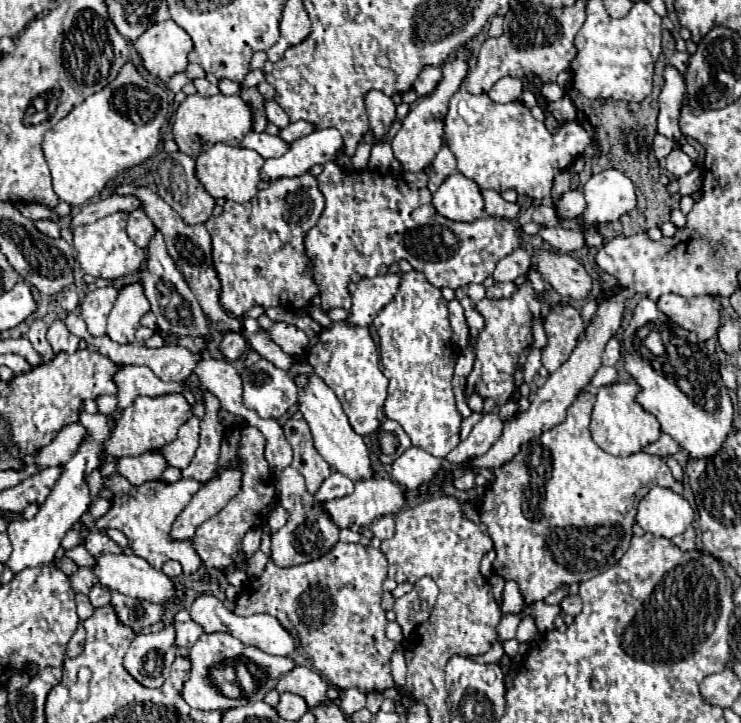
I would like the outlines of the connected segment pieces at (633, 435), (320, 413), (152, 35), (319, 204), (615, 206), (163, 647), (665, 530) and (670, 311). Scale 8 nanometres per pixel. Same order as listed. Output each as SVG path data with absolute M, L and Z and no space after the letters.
M613 383L605 385L597 393L597 401L593 407L593 417L591 417L591 435L593 441L607 453L627 457L631 453L643 451L649 443L657 441L661 435L659 421L641 409L641 405L635 401L635 395L639 391L637 383Z
M293 355L293 367L291 367L291 377L299 377L305 375L307 383L305 387L299 389L299 411L303 413L305 421L309 423L311 435L315 439L315 449L319 451L319 455L339 473L347 475L353 481L359 479L369 479L373 475L371 471L371 457L369 457L369 449L363 443L363 437L357 435L349 421L347 415L341 409L341 401L337 399L337 395L333 393L333 389L329 389L321 377L317 377L317 373L313 373L313 367L307 363L307 359L303 355Z
M171 19L163 21L163 23L155 23L153 27L149 27L141 37L137 37L137 41L133 43L137 53L141 55L143 67L157 79L161 79L163 83L167 83L175 73L185 71L187 67L187 53L193 49L193 41L191 37Z
M311 173L293 179L277 179L271 181L267 189L259 191L258 195L259 197L256 196L245 204L227 200L221 215L211 217L205 223L213 239L213 265L221 281L219 301L235 317L241 317L253 305L283 307L287 311L293 311L307 305L311 297L319 293L317 285L311 279L311 263L303 251L303 239L307 231L319 221L325 207L325 199L319 193L317 179Z
M607 169L593 175L585 183L583 193L587 199L583 219L589 227L617 221L621 215L629 213L635 207L633 183L617 169Z
M165 627L159 633L141 633L131 641L123 665L129 675L143 687L163 685L163 665L167 663L169 653L173 661L173 635L175 631L171 627Z
M653 487L641 499L637 509L637 523L655 537L671 539L681 535L693 523L693 509L689 501L667 487Z
M667 293L667 295L661 295L659 301L657 301L657 307L669 317L673 319L677 325L681 325L683 329L687 331L693 331L697 337L701 337L701 341L707 341L711 339L715 333L717 333L717 327L719 327L719 303L715 301L715 297L711 295L703 295L703 297L681 297L677 293Z

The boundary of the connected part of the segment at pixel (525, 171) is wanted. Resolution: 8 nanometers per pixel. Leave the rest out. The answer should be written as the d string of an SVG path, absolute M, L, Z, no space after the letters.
M457 93L451 99L449 113L445 117L445 143L449 145L449 149L457 157L459 173L463 173L467 179L475 181L481 189L493 189L493 191L503 191L513 195L519 193L519 195L529 195L531 199L543 199L551 193L553 177L555 177L557 170L566 168L567 161L573 161L577 155L583 155L585 147L591 143L591 135L579 123L565 123L563 127L559 127L559 131L555 135L551 135L545 129L545 125L541 121L533 119L531 111L519 101L499 105L499 103L493 103L485 93L483 95L469 95L469 99L471 99L471 103L469 103L471 109L481 115L481 121L469 125L459 115L459 111L457 111L459 93Z

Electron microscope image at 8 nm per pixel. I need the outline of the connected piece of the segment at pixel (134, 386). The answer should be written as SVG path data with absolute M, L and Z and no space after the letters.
M121 365L119 371L113 375L113 381L117 385L119 405L111 413L109 425L113 425L115 415L121 409L129 407L139 395L157 397L157 395L167 395L167 393L181 393L185 389L185 383L173 383L173 381L165 383L149 367L133 367L133 365Z

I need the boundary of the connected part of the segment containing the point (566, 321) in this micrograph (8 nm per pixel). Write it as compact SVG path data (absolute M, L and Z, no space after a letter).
M555 305L543 325L549 337L549 343L543 349L543 367L549 373L555 373L573 353L585 325L579 311L571 305Z

